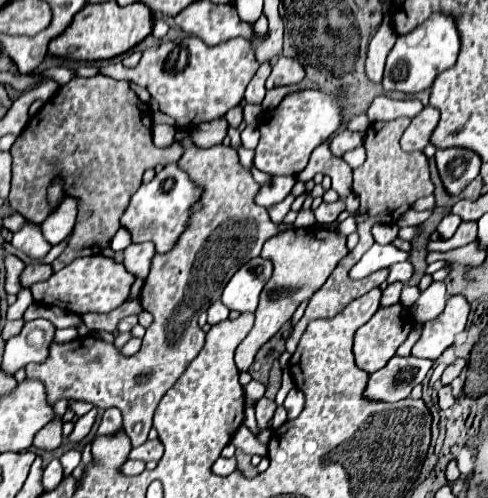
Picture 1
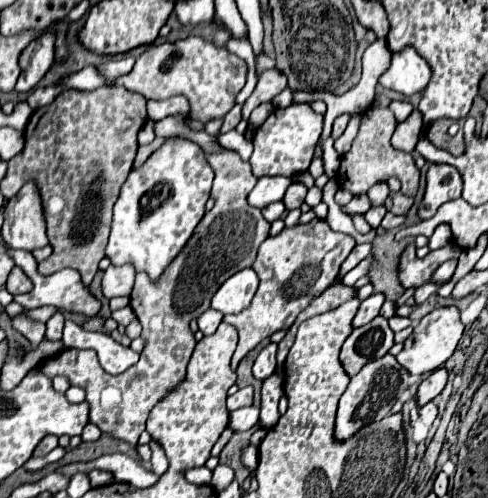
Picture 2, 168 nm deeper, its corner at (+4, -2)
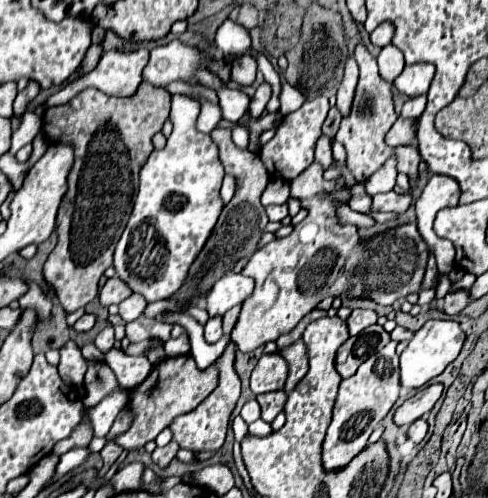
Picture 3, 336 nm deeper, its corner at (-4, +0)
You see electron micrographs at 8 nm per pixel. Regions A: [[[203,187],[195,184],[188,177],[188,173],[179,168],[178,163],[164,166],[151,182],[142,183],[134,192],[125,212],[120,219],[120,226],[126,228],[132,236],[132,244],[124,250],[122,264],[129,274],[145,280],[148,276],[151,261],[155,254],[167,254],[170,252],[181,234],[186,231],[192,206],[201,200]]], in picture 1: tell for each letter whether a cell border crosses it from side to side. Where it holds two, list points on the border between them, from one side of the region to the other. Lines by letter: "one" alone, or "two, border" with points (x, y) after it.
A: two, border (133, 243), (149, 241), (153, 244), (155, 253)

